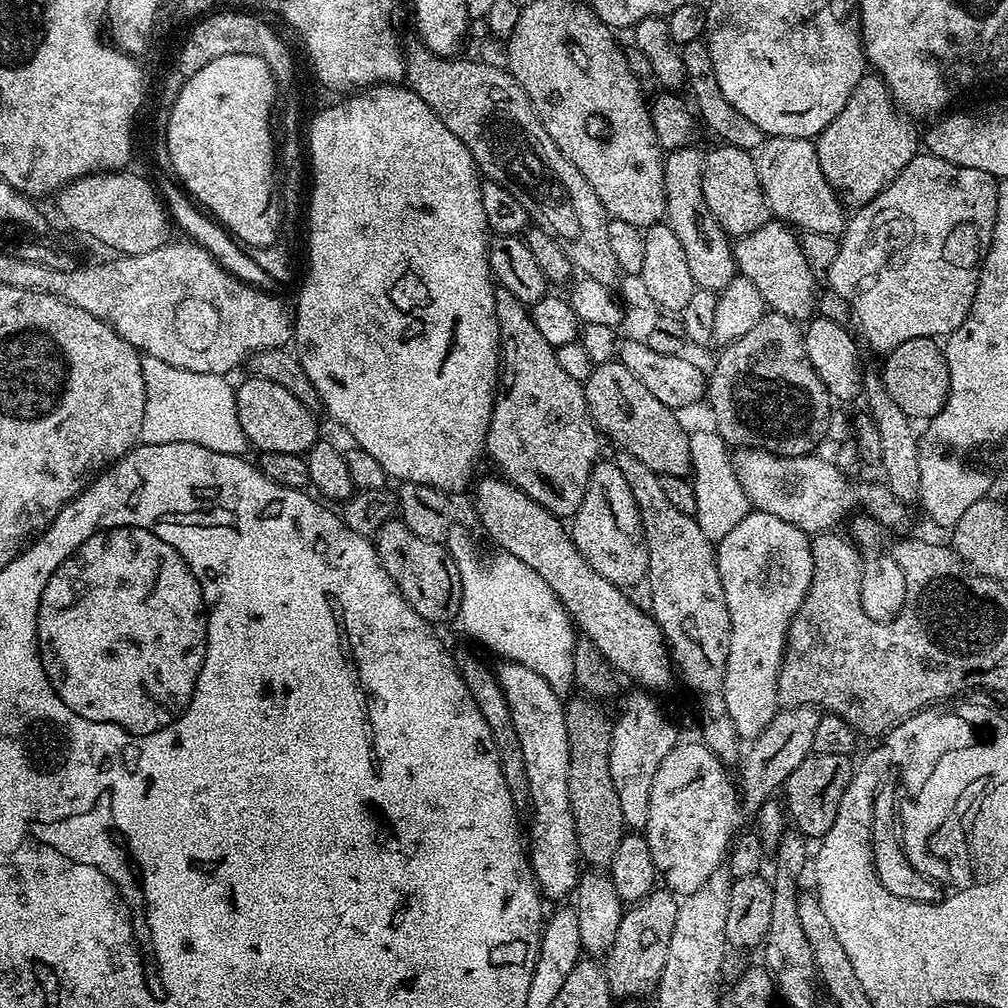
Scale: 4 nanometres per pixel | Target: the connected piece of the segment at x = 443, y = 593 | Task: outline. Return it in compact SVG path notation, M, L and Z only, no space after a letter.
M393 518L390 522L386 522L386 526L382 526L382 530L378 530L378 534L374 537L374 543L386 574L390 574L390 578L394 578L402 598L406 598L406 602L422 619L433 626L439 626L439 624L448 624L451 620L453 623L459 617L460 603L462 602L460 575L454 558L444 544L426 542L426 538L418 538L418 534L414 534L414 530L410 530L410 526L406 526L399 518Z

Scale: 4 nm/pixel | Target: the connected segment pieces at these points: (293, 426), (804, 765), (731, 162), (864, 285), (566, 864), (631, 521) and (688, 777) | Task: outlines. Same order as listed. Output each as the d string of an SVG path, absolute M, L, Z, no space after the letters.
M249 375L235 389L238 422L246 434L249 445L260 452L281 452L282 454L304 454L316 443L316 420L313 409L307 408L286 386L270 382L261 376Z
M815 754L808 756L786 778L782 789L782 804L787 815L794 823L795 831L805 838L822 838L834 826L834 818L838 814L838 802L842 802L842 794L846 794L846 786L850 786L853 761L847 756L838 754Z
M729 144L716 147L720 148L707 153L702 170L702 194L706 194L706 206L710 206L710 214L714 214L729 237L754 234L754 230L768 224L770 213L753 153Z
M920 152L869 203L849 217L836 258L826 271L827 287L847 302L872 351L885 356L911 338L944 338L964 324L977 292L979 264L992 244L997 220L996 178Z
M511 662L501 663L501 668L495 669L496 680L500 683L502 694L506 698L506 706L510 706L510 718L514 718L514 730L518 730L518 742L522 742L522 758L526 762L526 778L528 779L528 798L530 801L530 813L532 812L532 837L527 837L526 852L529 864L532 865L532 879L536 881L537 889L545 901L558 900L560 902L563 896L571 897L576 890L576 881L582 875L582 864L580 858L580 847L576 841L576 831L574 830L574 814L570 810L570 786L568 785L568 763L570 762L570 750L568 749L568 739L566 738L566 718L564 717L565 701L561 693L553 690L550 682L542 678L542 674L534 674L534 670L529 670L527 666L513 664Z
M614 462L597 463L588 479L588 489L582 506L570 520L574 546L586 562L606 582L622 590L632 590L635 584L643 585L648 575L648 547L644 541L642 522L634 494L622 478L622 470Z
M695 742L696 744L677 743L675 748L670 750L670 754L666 754L666 758L662 758L662 762L658 766L658 774L654 774L654 782L650 786L650 818L646 822L646 826L642 830L643 836L648 839L650 846L650 858L654 860L654 866L658 873L659 879L664 880L663 887L670 892L680 895L689 896L702 886L702 882L706 882L706 878L710 878L710 874L714 874L714 870L718 870L725 863L726 857L729 855L730 849L734 843L734 833L736 828L736 808L738 812L738 788L728 777L729 769L719 760L712 751L707 748L703 742Z

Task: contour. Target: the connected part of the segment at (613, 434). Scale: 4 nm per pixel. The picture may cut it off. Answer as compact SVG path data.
M619 362L595 365L583 385L584 397L588 403L588 412L592 416L592 423L607 439L609 436L617 444L615 447L619 451L634 454L634 458L638 458L638 462L646 462L646 466L650 466L650 470L654 470L657 474L663 474L665 477L667 477L666 475L686 475L687 477L692 472L689 429L684 429L680 425L678 418L680 416L654 398L649 390L646 390L643 384L634 378L626 366Z

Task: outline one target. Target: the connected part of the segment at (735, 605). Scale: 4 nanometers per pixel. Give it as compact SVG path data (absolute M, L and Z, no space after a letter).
M752 510L715 545L715 549L718 578L730 610L730 654L726 658L724 675L726 710L730 710L741 741L748 742L770 726L778 711L778 674L784 661L784 645L788 643L788 627L798 610L804 607L814 574L812 542L809 533L798 526L782 522L782 518L774 518L774 514Z

